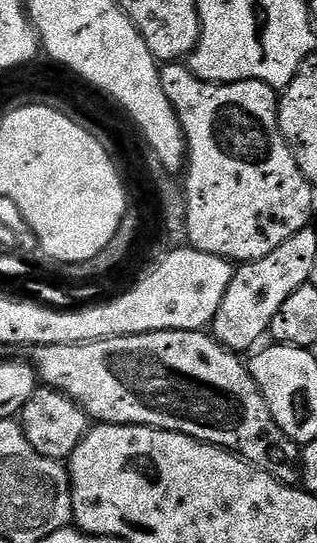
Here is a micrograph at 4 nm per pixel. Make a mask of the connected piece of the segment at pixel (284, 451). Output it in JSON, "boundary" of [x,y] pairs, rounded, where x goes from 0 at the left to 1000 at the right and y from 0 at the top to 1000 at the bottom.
{"boundary":[[[533,606],[249,635],[110,635],[91,650],[123,703],[224,731],[271,759],[274,770],[300,777],[325,783],[464,783],[483,790],[577,797],[621,812],[647,812],[653,820],[688,820],[751,836],[899,893],[937,895],[950,888],[946,820],[874,783],[779,667],[729,643],[710,643],[659,611]]]}

